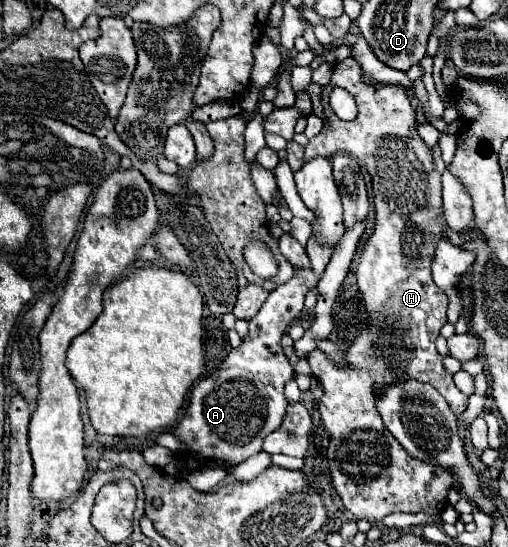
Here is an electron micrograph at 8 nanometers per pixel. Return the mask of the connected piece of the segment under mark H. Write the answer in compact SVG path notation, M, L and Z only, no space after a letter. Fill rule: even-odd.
M353 57L333 67L329 85L321 91L325 125L321 133L307 143L305 161L313 157L333 157L335 153L347 153L359 159L371 175L375 203L375 229L363 247L355 271L363 303L369 311L369 325L347 349L351 369L335 369L327 355L317 349L307 355L311 373L323 385L319 413L331 437L327 459L333 487L347 511L372 524L395 511L439 515L447 505L445 499L453 485L453 475L443 467L407 455L399 441L383 427L375 409L375 395L383 383L419 379L439 389L455 415L461 415L469 401L469 397L455 387L451 373L443 369L441 355L435 349L439 329L447 323L449 303L447 295L431 279L431 259L437 239L443 233L439 225L441 175L435 171L431 151L415 129L417 113L411 107L405 87L367 85L363 81L363 69ZM333 87L343 87L355 97L359 109L355 121L345 123L331 111L329 93Z

